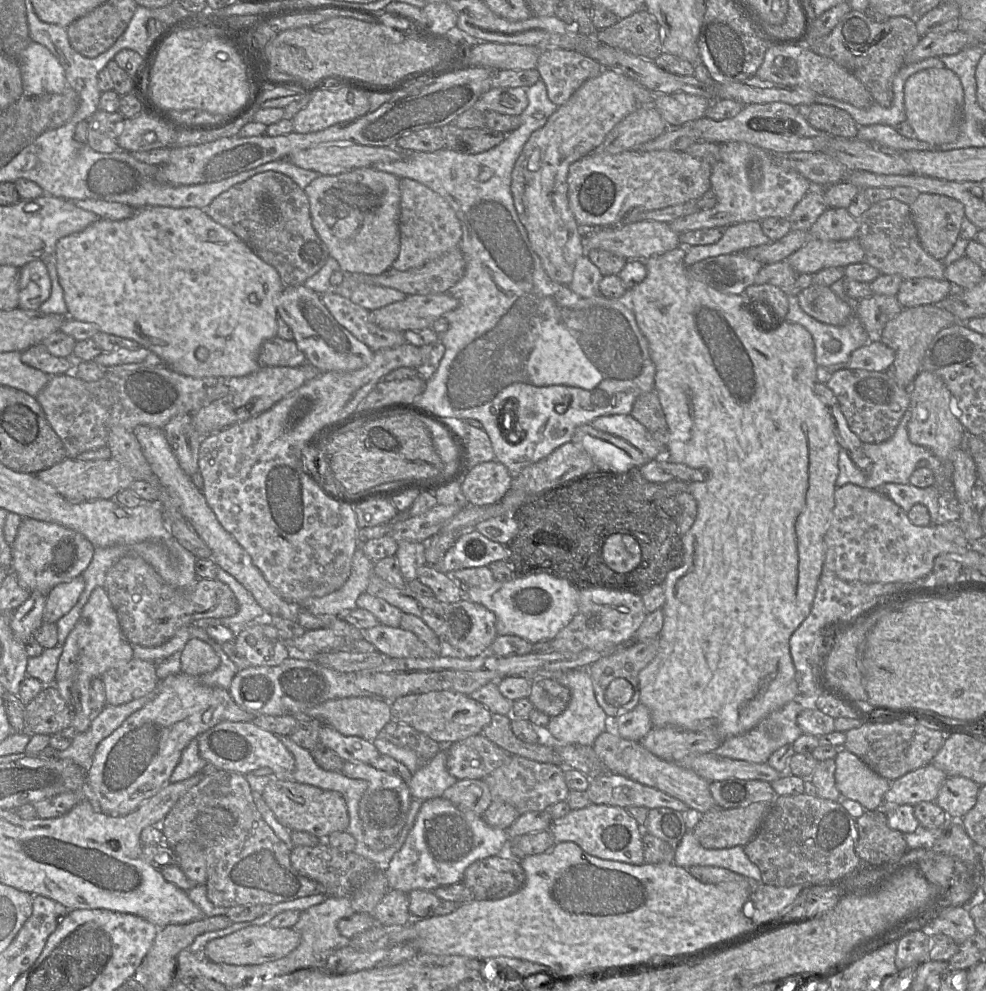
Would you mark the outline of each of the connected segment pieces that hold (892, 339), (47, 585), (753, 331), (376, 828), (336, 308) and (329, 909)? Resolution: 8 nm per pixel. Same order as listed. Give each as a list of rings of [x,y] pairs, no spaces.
[[[920,305],[903,308],[901,312],[886,323],[878,339],[894,350],[894,362],[885,371],[898,385],[909,389],[921,370],[926,350],[939,331],[957,323],[956,317],[940,305]]]
[[[23,518],[11,544],[12,570],[30,593],[48,592],[60,583],[70,582],[89,566],[95,547],[79,532],[57,523]]]
[[[679,246],[679,247],[677,247],[677,248],[675,248],[675,249],[673,249],[673,250],[671,250],[671,251],[668,251],[668,252],[666,252],[666,253],[663,253],[663,254],[660,254],[660,255],[655,255],[655,256],[652,256],[652,257],[651,257],[651,258],[649,258],[649,259],[647,259],[647,260],[643,260],[643,261],[644,261],[644,263],[645,263],[645,266],[646,266],[646,268],[647,268],[647,276],[646,276],[646,278],[645,278],[645,279],[644,279],[644,280],[643,280],[643,281],[642,281],[642,282],[641,282],[641,283],[639,283],[639,284],[638,284],[638,285],[636,285],[636,286],[634,286],[634,287],[633,287],[633,288],[632,288],[632,289],[629,289],[629,290],[627,290],[627,293],[626,293],[626,295],[625,295],[625,306],[626,306],[626,307],[627,307],[627,308],[629,308],[629,309],[630,309],[630,310],[631,310],[631,311],[632,311],[632,312],[633,312],[633,313],[634,313],[634,315],[635,315],[635,319],[636,319],[636,322],[637,322],[637,325],[638,325],[638,327],[639,327],[639,329],[640,329],[640,330],[641,330],[641,332],[642,332],[642,334],[643,334],[643,335],[644,335],[644,336],[645,336],[645,337],[646,337],[646,339],[647,339],[647,341],[648,341],[648,346],[649,346],[649,354],[650,354],[650,357],[651,357],[651,359],[652,359],[652,361],[653,361],[653,363],[654,363],[654,365],[655,365],[655,384],[654,384],[654,391],[655,391],[655,392],[656,392],[656,394],[657,394],[657,396],[658,396],[658,398],[659,398],[659,401],[660,401],[660,403],[661,403],[661,407],[662,407],[662,410],[663,410],[663,412],[664,412],[664,415],[665,415],[665,419],[666,419],[666,422],[667,422],[667,427],[668,427],[668,430],[669,430],[669,442],[668,442],[668,444],[667,444],[667,453],[668,453],[668,461],[671,461],[671,462],[675,462],[675,463],[682,463],[682,464],[685,464],[685,465],[687,465],[687,466],[689,466],[689,467],[692,467],[692,468],[698,468],[698,469],[707,469],[707,470],[708,470],[708,471],[709,471],[709,475],[710,475],[710,477],[709,477],[709,478],[708,478],[708,479],[707,479],[707,480],[705,480],[705,481],[702,481],[702,482],[698,482],[698,481],[697,481],[697,482],[690,482],[690,483],[689,483],[689,493],[691,493],[691,494],[692,494],[692,495],[693,495],[693,497],[694,497],[694,499],[695,499],[695,500],[696,500],[696,503],[697,503],[697,516],[696,516],[696,519],[695,519],[695,521],[694,521],[694,523],[693,523],[693,524],[692,524],[692,526],[691,526],[691,528],[690,528],[690,529],[689,529],[689,530],[688,530],[688,532],[687,532],[687,533],[686,533],[686,534],[685,534],[685,535],[683,535],[683,536],[682,536],[682,543],[683,543],[683,553],[684,553],[684,556],[683,556],[683,561],[682,561],[682,564],[681,564],[681,565],[680,565],[680,566],[679,566],[679,567],[678,567],[678,568],[676,568],[676,569],[674,569],[674,570],[673,570],[673,571],[671,571],[671,572],[669,572],[669,573],[668,573],[668,575],[667,575],[667,576],[666,576],[666,579],[665,579],[665,584],[664,584],[664,594],[665,594],[665,602],[664,602],[664,604],[663,604],[663,606],[662,606],[662,608],[661,608],[661,609],[662,609],[662,612],[663,612],[663,625],[662,625],[662,629],[661,629],[661,631],[660,631],[660,633],[659,633],[659,647],[658,647],[658,650],[657,650],[657,654],[656,654],[656,656],[655,656],[655,657],[654,657],[654,658],[653,658],[653,660],[652,660],[652,661],[651,661],[651,662],[650,662],[650,663],[649,663],[649,664],[648,664],[648,665],[647,665],[647,666],[646,666],[646,667],[644,667],[644,668],[643,668],[643,669],[642,669],[642,670],[641,670],[641,671],[640,671],[640,672],[639,672],[639,674],[638,674],[638,680],[639,680],[639,691],[640,691],[640,696],[639,696],[639,700],[640,700],[640,703],[641,703],[641,704],[643,704],[643,705],[644,705],[644,706],[646,706],[646,707],[647,707],[647,708],[648,708],[648,710],[649,710],[649,712],[650,712],[650,716],[651,716],[651,721],[652,721],[652,725],[653,725],[653,727],[656,727],[656,728],[663,728],[663,727],[673,727],[673,728],[676,728],[676,729],[680,729],[680,730],[685,730],[685,731],[691,731],[691,732],[702,732],[702,731],[705,731],[705,730],[712,730],[712,731],[713,731],[713,732],[714,732],[714,733],[716,733],[716,734],[717,734],[717,735],[719,735],[719,737],[720,737],[720,738],[722,738],[722,739],[724,739],[724,740],[725,740],[725,739],[727,739],[727,738],[729,738],[729,737],[734,737],[734,736],[736,736],[736,735],[740,735],[740,734],[743,734],[743,733],[745,733],[745,732],[747,732],[747,731],[749,731],[749,730],[751,730],[751,729],[752,729],[752,728],[754,728],[754,727],[755,727],[755,726],[756,726],[756,725],[757,725],[757,724],[758,724],[758,723],[759,723],[759,722],[760,722],[760,721],[761,721],[761,720],[762,720],[762,719],[764,719],[764,718],[765,718],[765,717],[766,717],[766,716],[768,716],[768,715],[769,715],[769,714],[770,714],[770,713],[771,713],[771,712],[773,712],[773,711],[775,711],[775,710],[777,710],[777,709],[779,709],[779,708],[781,708],[781,707],[782,707],[782,706],[783,706],[783,705],[785,705],[785,704],[786,704],[786,703],[788,703],[788,702],[789,702],[789,701],[792,701],[792,700],[794,700],[794,701],[811,701],[811,700],[801,700],[801,697],[800,697],[800,695],[799,695],[799,692],[798,692],[798,686],[797,686],[797,682],[796,682],[796,680],[795,680],[795,667],[794,667],[794,664],[793,664],[793,661],[792,661],[792,657],[791,657],[791,654],[790,654],[790,646],[789,646],[789,641],[790,641],[790,637],[791,637],[791,635],[792,635],[792,634],[793,634],[793,632],[794,632],[794,631],[795,631],[795,630],[796,630],[796,629],[797,629],[797,628],[798,628],[798,627],[799,627],[799,625],[800,625],[800,624],[801,624],[801,623],[802,623],[802,622],[803,622],[803,621],[804,621],[804,619],[805,619],[805,618],[806,618],[806,617],[807,617],[807,616],[808,616],[808,614],[809,614],[809,612],[810,612],[810,610],[811,610],[811,606],[812,606],[812,603],[813,603],[813,599],[814,599],[814,596],[815,596],[815,593],[816,593],[816,588],[817,588],[817,584],[818,584],[818,581],[819,581],[819,578],[820,578],[820,575],[821,575],[821,573],[822,573],[822,571],[823,571],[823,568],[824,568],[824,560],[825,560],[825,540],[824,540],[824,535],[825,535],[825,533],[826,533],[826,531],[827,531],[827,528],[828,528],[828,527],[829,527],[829,525],[830,525],[830,523],[831,523],[831,520],[832,520],[832,517],[833,517],[833,511],[834,511],[834,493],[835,493],[835,490],[836,490],[836,479],[837,479],[837,477],[838,477],[838,474],[839,474],[839,468],[838,468],[838,457],[839,457],[839,450],[840,450],[840,449],[841,449],[841,447],[840,447],[840,446],[839,446],[839,444],[838,444],[838,443],[837,443],[837,441],[836,441],[836,438],[835,438],[835,435],[834,435],[834,431],[833,431],[833,420],[832,420],[832,417],[831,417],[831,414],[830,414],[830,411],[829,411],[829,409],[828,409],[828,407],[827,407],[827,406],[826,406],[826,405],[825,405],[825,403],[824,403],[824,402],[823,402],[823,401],[822,401],[822,400],[821,400],[821,399],[820,399],[820,398],[819,398],[819,397],[818,397],[818,396],[817,396],[817,394],[816,394],[816,393],[815,393],[815,384],[816,384],[816,382],[817,382],[817,381],[818,381],[818,366],[817,366],[817,364],[816,364],[816,362],[815,362],[815,345],[814,345],[814,341],[813,341],[813,338],[812,338],[812,336],[811,336],[811,334],[810,334],[810,333],[809,333],[809,332],[808,332],[808,331],[807,331],[807,330],[806,330],[806,329],[805,329],[805,328],[804,328],[804,327],[803,327],[803,326],[802,326],[802,325],[800,325],[800,324],[798,324],[798,323],[792,323],[792,322],[789,322],[789,321],[787,321],[787,320],[782,320],[782,321],[779,321],[779,322],[778,322],[778,323],[777,323],[777,326],[776,326],[776,327],[775,327],[775,328],[774,328],[774,329],[771,329],[771,328],[768,328],[768,329],[766,329],[766,328],[763,328],[763,327],[762,327],[762,326],[760,326],[760,324],[759,324],[759,322],[758,322],[758,316],[756,316],[756,315],[755,315],[755,314],[754,314],[754,313],[753,313],[753,312],[752,312],[752,311],[750,311],[750,309],[749,309],[749,308],[748,308],[748,307],[747,307],[747,304],[749,304],[749,302],[750,302],[750,300],[749,300],[749,299],[748,299],[748,298],[747,298],[747,297],[746,297],[746,296],[745,296],[745,294],[744,294],[744,293],[742,293],[742,294],[726,294],[726,293],[723,293],[723,292],[720,292],[720,291],[718,291],[718,290],[716,290],[716,289],[714,289],[714,288],[712,288],[712,287],[710,287],[710,286],[708,286],[708,285],[707,285],[707,284],[705,284],[705,283],[703,283],[703,282],[701,282],[701,281],[697,281],[697,280],[695,280],[695,279],[693,279],[693,278],[691,278],[691,277],[690,277],[690,276],[689,276],[689,275],[688,275],[688,272],[687,272],[687,266],[686,266],[686,265],[685,265],[685,262],[684,262],[684,259],[685,259],[685,256],[686,256],[686,251],[685,251],[685,248],[686,248],[686,247],[684,247],[684,246]]]
[[[344,761],[340,772],[348,778],[363,779],[368,782],[367,790],[360,800],[364,841],[374,851],[388,848],[404,827],[411,806],[412,796],[407,783],[398,776],[361,762]]]
[[[333,291],[321,295],[321,301],[335,320],[373,352],[406,343],[403,332],[386,330],[370,321],[370,311]]]
[[[326,897],[324,902],[310,907],[301,913],[300,919],[294,925],[293,929],[301,937],[301,944],[304,944],[305,953],[294,955],[294,951],[284,958],[298,959],[297,964],[303,963],[303,969],[319,968],[323,969],[328,957],[338,947],[345,944],[347,940],[338,931],[337,924],[343,918],[351,917],[354,914],[349,898]]]

